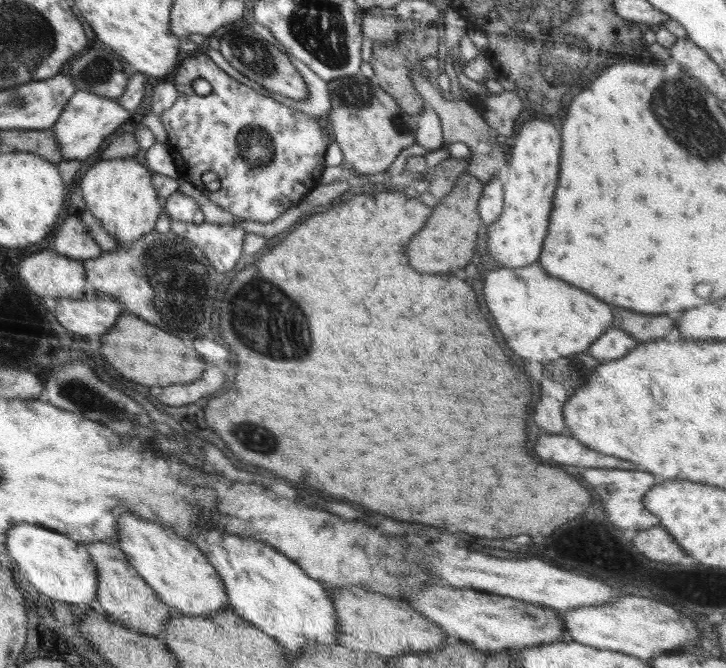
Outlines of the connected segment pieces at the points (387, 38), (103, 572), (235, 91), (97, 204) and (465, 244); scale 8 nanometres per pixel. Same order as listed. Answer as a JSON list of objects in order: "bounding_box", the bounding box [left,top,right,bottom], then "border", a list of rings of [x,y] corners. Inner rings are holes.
[{"bounding_box":[361,7,402,46],"border":[[[372,7],[365,11],[361,30],[363,36],[371,39],[372,42],[389,46],[395,42],[402,26],[391,8]]]},{"bounding_box":[85,541,172,638],"border":[[[96,541],[85,544],[85,548],[98,570],[96,600],[104,608],[109,618],[122,627],[161,638],[166,629],[164,625],[172,614],[172,608],[158,598],[156,592],[134,570],[134,566],[130,564],[126,555],[115,544]]]},{"bounding_box":[160,53,332,222],"border":[[[196,53],[184,59],[174,76],[173,84],[178,90],[178,98],[169,110],[160,115],[160,126],[166,129],[166,144],[176,165],[178,179],[195,185],[196,189],[234,215],[238,221],[272,222],[288,208],[298,206],[311,190],[321,184],[320,178],[327,167],[325,154],[332,142],[327,115],[314,118],[310,114],[279,104],[272,97],[252,90],[246,82],[234,80],[205,54]],[[198,78],[210,82],[212,91],[207,96],[199,96],[194,91],[192,82]],[[205,172],[218,175],[218,182],[221,184],[218,190],[206,189],[202,183]]]},{"bounding_box":[79,157,163,247],"border":[[[139,157],[102,160],[93,165],[79,184],[86,210],[100,221],[110,237],[118,239],[120,246],[128,247],[141,236],[154,230],[163,201],[152,184],[152,172]]]},{"bounding_box":[406,173,484,274],"border":[[[465,173],[456,180],[454,188],[433,208],[432,218],[424,224],[424,228],[414,236],[406,254],[410,256],[410,266],[424,274],[452,272],[470,264],[476,252],[478,230],[482,228],[479,215],[478,200],[482,196],[484,184],[476,177]]]}]

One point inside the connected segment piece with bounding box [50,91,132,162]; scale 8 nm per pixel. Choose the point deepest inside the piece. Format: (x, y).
(88, 118)

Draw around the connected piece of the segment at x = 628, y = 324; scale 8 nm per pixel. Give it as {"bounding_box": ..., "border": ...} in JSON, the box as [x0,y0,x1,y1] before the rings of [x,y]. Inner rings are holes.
{"bounding_box":[612,308,674,342],"border":[[[614,308],[612,327],[626,331],[636,337],[640,342],[662,339],[674,330],[674,318],[670,316],[646,316],[638,312],[626,312],[624,308]],[[628,316],[628,318],[626,318]]]}

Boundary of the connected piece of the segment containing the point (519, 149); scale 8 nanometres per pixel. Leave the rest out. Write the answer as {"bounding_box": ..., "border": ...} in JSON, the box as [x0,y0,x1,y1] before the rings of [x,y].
{"bounding_box":[487,119,562,268],"border":[[[533,119],[525,122],[515,136],[514,145],[508,149],[508,167],[504,172],[502,214],[494,224],[487,228],[487,252],[497,261],[500,267],[522,268],[536,263],[542,252],[544,240],[548,234],[549,218],[553,208],[555,190],[560,175],[560,154],[562,152],[562,137],[558,125],[550,120]]]}

